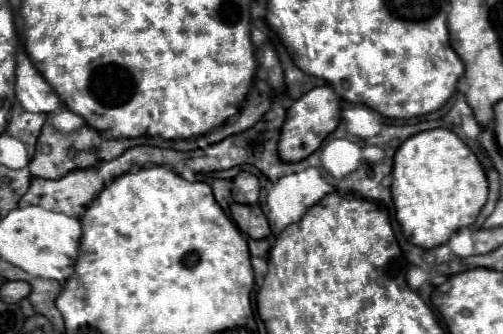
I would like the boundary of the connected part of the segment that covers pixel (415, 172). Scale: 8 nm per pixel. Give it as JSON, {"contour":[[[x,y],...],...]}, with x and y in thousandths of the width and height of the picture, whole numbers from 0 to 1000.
{"contour":[[[885,383],[833,395],[809,413],[785,455],[777,533],[777,587],[785,611],[789,665],[797,671],[797,695],[817,731],[837,743],[877,737],[893,719],[901,695],[936,677],[968,599],[968,533],[960,497],[952,491],[948,467],[917,425],[917,413]]]}

